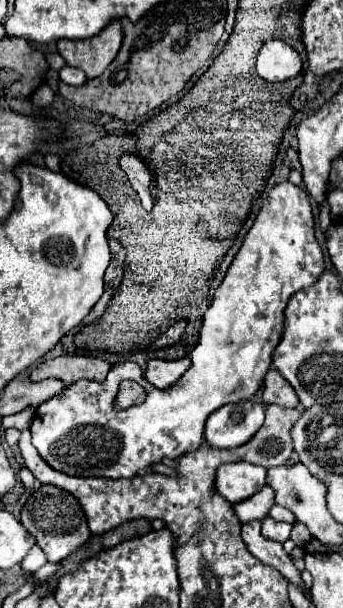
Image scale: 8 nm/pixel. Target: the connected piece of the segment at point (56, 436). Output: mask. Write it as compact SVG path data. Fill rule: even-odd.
M290 182L274 186L266 198L266 204L258 212L254 226L250 228L238 254L234 256L222 284L214 292L212 306L204 314L200 340L190 352L192 366L184 372L184 376L170 388L158 390L152 384L146 384L146 378L136 362L118 362L112 366L104 382L78 380L54 398L40 404L30 426L32 444L52 468L64 474L104 478L132 478L150 464L160 462L164 456L178 458L186 452L198 450L202 444L206 418L226 404L248 400L262 386L262 380L272 364L272 352L282 336L284 308L290 296L308 288L310 284L316 284L324 272L326 262L322 248L314 236L314 216L306 192ZM122 380L138 382L146 390L146 400L138 406L116 410L114 400L118 394L118 384Z

